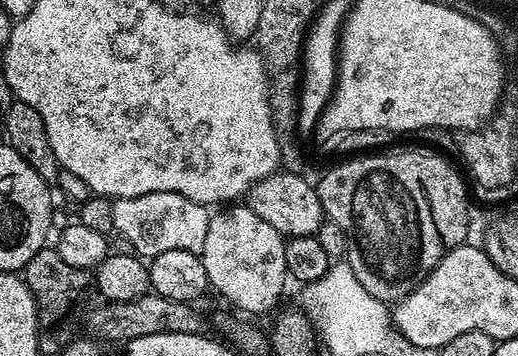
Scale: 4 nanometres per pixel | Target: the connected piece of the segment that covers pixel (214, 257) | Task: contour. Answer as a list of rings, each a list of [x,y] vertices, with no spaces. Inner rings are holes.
[[[232,205],[227,209],[211,216],[206,229],[206,245],[202,252],[202,258],[206,265],[206,277],[209,288],[217,291],[228,303],[233,303],[237,307],[235,310],[249,311],[252,315],[260,315],[263,311],[268,311],[280,299],[280,294],[284,291],[284,282],[289,282],[290,276],[286,269],[286,249],[284,248],[286,239],[280,234],[270,221],[262,221],[258,213],[254,213],[247,205]]]

